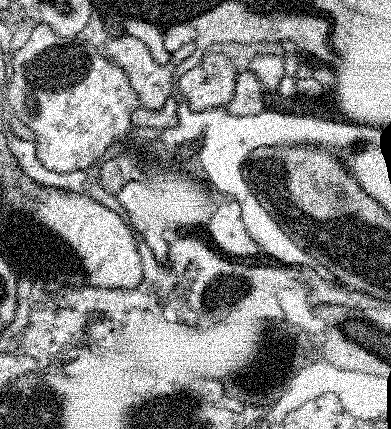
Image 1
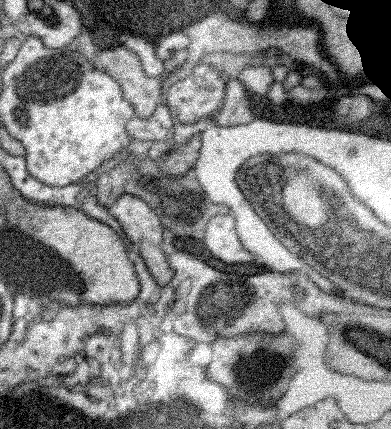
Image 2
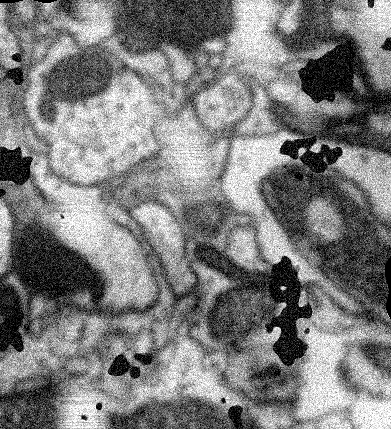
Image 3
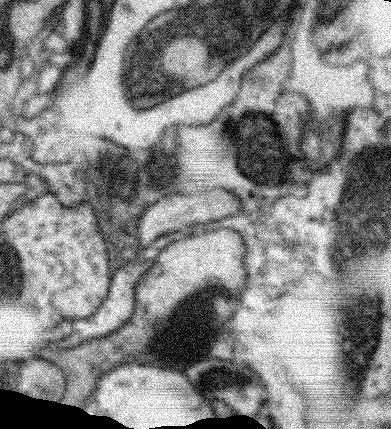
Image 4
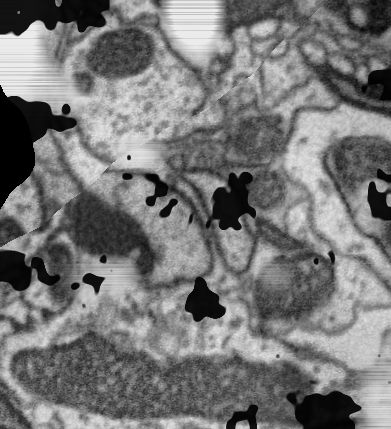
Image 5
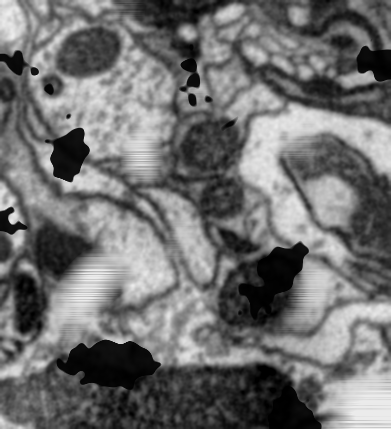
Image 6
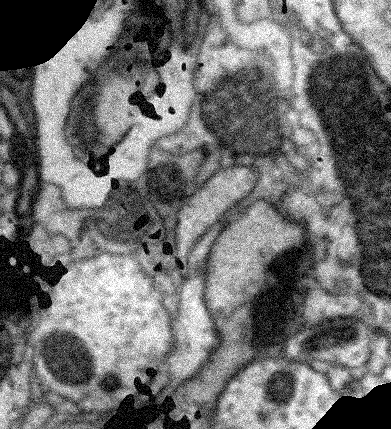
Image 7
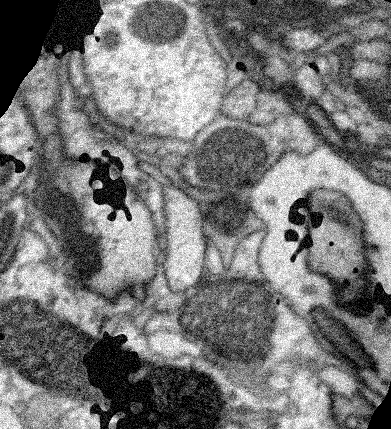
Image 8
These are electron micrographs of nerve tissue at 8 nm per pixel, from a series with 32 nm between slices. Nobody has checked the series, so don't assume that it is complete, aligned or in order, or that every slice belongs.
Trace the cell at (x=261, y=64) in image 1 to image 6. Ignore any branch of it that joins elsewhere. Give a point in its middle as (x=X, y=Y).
(x=284, y=66)

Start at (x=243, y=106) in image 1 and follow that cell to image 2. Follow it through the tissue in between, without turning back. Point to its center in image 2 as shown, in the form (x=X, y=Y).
(x=237, y=111)

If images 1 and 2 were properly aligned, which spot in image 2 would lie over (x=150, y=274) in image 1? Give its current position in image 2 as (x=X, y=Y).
(x=146, y=284)

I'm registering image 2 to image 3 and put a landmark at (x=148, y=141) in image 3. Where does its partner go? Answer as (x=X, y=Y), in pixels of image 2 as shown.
(x=122, y=139)

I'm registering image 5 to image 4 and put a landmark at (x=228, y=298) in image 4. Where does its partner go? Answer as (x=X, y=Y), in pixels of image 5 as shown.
(x=141, y=263)

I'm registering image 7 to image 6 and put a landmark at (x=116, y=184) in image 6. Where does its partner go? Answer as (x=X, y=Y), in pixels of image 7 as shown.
(x=184, y=290)

